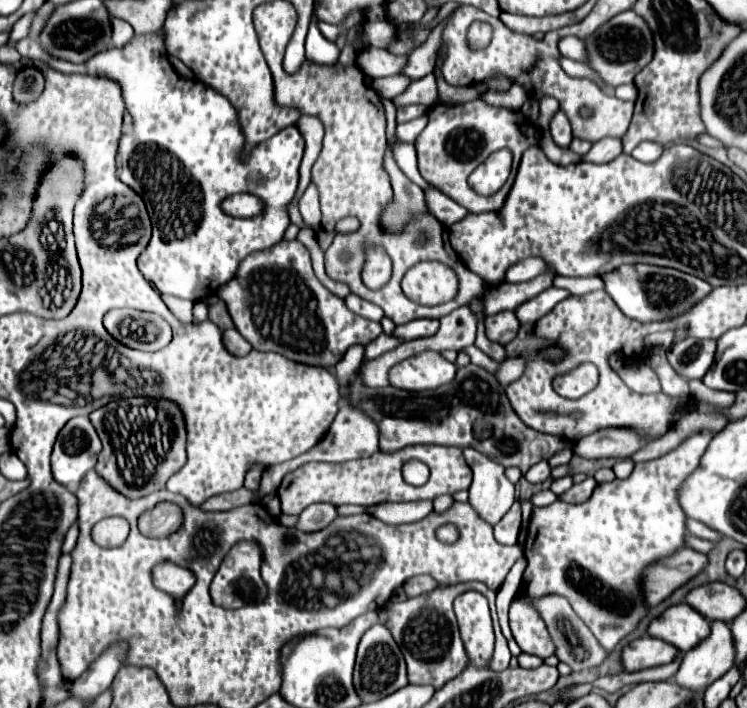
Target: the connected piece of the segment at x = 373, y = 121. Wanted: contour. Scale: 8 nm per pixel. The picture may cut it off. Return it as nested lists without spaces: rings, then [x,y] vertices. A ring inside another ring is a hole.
[[[270,1],[262,3],[254,9],[254,27],[260,39],[260,49],[266,57],[266,63],[274,77],[274,91],[276,91],[276,103],[282,107],[298,107],[304,115],[318,117],[326,127],[324,147],[318,155],[318,161],[312,167],[312,181],[316,183],[320,191],[320,205],[322,205],[322,227],[326,231],[334,233],[334,241],[326,251],[326,273],[336,279],[350,285],[352,293],[360,295],[362,299],[376,303],[382,307],[384,315],[390,317],[396,325],[408,323],[412,319],[428,317],[428,319],[440,319],[448,315],[450,311],[460,306],[468,305],[474,297],[483,295],[486,287],[483,280],[473,273],[460,261],[456,251],[452,249],[449,240],[449,229],[434,219],[434,215],[420,215],[415,218],[402,233],[386,233],[380,225],[380,215],[384,213],[388,203],[392,201],[393,190],[390,187],[388,173],[384,171],[382,157],[386,147],[385,130],[386,118],[384,105],[378,99],[378,93],[374,89],[368,89],[364,83],[364,73],[352,65],[318,65],[312,61],[304,61],[302,67],[296,73],[286,73],[282,69],[284,49],[286,42],[292,36],[297,23],[297,13],[292,5],[286,1]],[[342,217],[356,217],[360,221],[360,227],[354,233],[336,233],[336,223]],[[424,235],[426,245],[416,244],[416,239]],[[362,243],[376,243],[382,245],[392,259],[393,269],[390,281],[378,289],[368,289],[360,279],[360,267],[364,261],[364,249]],[[419,250],[428,250],[435,253],[416,253]],[[405,256],[405,261],[400,261]],[[452,257],[452,261],[446,259]],[[420,261],[440,261],[456,269],[459,278],[459,289],[456,297],[450,303],[442,303],[436,307],[424,307],[412,303],[408,297],[404,297],[400,289],[400,281],[412,265]]]

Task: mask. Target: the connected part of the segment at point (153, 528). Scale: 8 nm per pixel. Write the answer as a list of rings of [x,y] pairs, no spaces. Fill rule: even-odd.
[[[164,501],[140,515],[138,527],[148,537],[164,537],[182,525],[182,511],[176,503]]]

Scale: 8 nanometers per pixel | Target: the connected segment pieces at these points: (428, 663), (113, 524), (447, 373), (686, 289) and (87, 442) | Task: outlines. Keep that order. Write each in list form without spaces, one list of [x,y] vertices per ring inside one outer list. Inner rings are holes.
[[[468,581],[468,583],[460,583],[460,585],[438,585],[434,591],[406,599],[402,603],[390,603],[386,609],[386,627],[392,633],[394,641],[398,643],[406,665],[408,665],[408,681],[414,685],[432,685],[436,689],[440,689],[444,683],[448,683],[450,679],[454,679],[456,675],[460,675],[460,671],[464,671],[464,667],[468,667],[468,655],[464,649],[464,643],[460,639],[458,633],[458,625],[456,625],[456,615],[452,609],[452,601],[462,595],[464,591],[480,591],[486,599],[488,599],[491,611],[492,624],[495,634],[495,648],[489,667],[492,671],[504,671],[510,663],[510,649],[506,643],[506,637],[500,631],[498,615],[496,610],[496,591],[488,589],[484,583],[478,581]]]
[[[122,517],[102,519],[92,529],[92,541],[100,547],[118,547],[128,537],[128,521]]]
[[[424,351],[412,355],[388,371],[388,381],[394,387],[410,391],[436,389],[454,379],[456,367],[436,351]]]
[[[622,265],[606,275],[602,275],[606,283],[608,295],[614,299],[614,303],[620,307],[620,311],[626,317],[632,317],[640,323],[652,323],[652,321],[666,321],[680,317],[688,309],[692,309],[696,303],[700,303],[714,287],[694,275],[676,271],[676,269],[664,269],[656,265]]]
[[[72,417],[62,427],[54,443],[52,451],[54,479],[74,493],[86,471],[94,469],[100,449],[102,445],[90,419]]]

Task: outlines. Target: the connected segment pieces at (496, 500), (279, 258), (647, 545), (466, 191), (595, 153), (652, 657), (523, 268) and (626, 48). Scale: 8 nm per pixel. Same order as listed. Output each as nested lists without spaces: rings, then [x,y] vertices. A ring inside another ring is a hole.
[[[464,449],[466,463],[474,471],[474,481],[468,489],[468,503],[488,525],[496,525],[516,501],[514,485],[506,479],[504,467],[476,449]]]
[[[282,239],[276,243],[276,247],[268,247],[268,251],[254,251],[248,255],[248,259],[240,261],[238,273],[234,275],[232,281],[228,281],[224,287],[218,291],[220,299],[226,303],[228,313],[240,331],[240,335],[258,351],[274,351],[280,353],[292,361],[308,363],[308,365],[322,365],[322,367],[332,367],[342,359],[346,349],[354,343],[370,343],[374,341],[380,333],[382,327],[380,323],[368,321],[356,313],[352,313],[344,299],[332,295],[314,275],[312,263],[310,263],[310,253],[308,249],[298,241],[286,241]]]
[[[700,431],[688,437],[680,447],[658,457],[654,461],[636,463],[634,471],[628,479],[614,479],[612,483],[598,483],[592,497],[586,503],[570,505],[564,501],[554,501],[548,507],[532,507],[532,519],[528,525],[528,537],[524,543],[524,555],[528,559],[528,567],[524,571],[522,581],[522,597],[512,601],[510,609],[510,627],[512,635],[518,641],[518,647],[524,653],[538,655],[546,659],[554,655],[554,643],[548,635],[548,629],[536,609],[528,603],[534,597],[558,593],[564,595],[576,615],[588,625],[588,629],[596,635],[600,645],[610,653],[620,639],[624,639],[638,621],[646,615],[646,605],[640,589],[640,571],[660,557],[672,555],[678,547],[684,547],[682,537],[686,535],[686,515],[678,503],[678,487],[682,481],[698,467],[704,449],[708,447],[712,433]]]
[[[474,99],[470,103],[462,105],[434,105],[428,111],[428,125],[416,139],[416,151],[418,151],[418,169],[420,175],[436,189],[440,189],[444,195],[450,195],[456,203],[466,207],[468,211],[498,211],[504,205],[504,199],[512,187],[522,153],[532,147],[541,147],[540,131],[534,123],[530,123],[520,111],[510,111],[506,107],[492,107],[490,103],[484,103],[484,99]],[[478,131],[478,133],[472,133]],[[503,148],[512,151],[513,165],[510,179],[506,181],[500,191],[496,191],[490,197],[478,195],[474,189],[468,187],[466,179],[468,175],[480,165],[490,153]]]
[[[606,137],[598,143],[592,145],[592,149],[582,155],[582,161],[592,161],[592,163],[608,163],[612,159],[616,159],[622,153],[622,141],[620,139],[612,139]]]
[[[656,637],[634,639],[622,649],[622,667],[626,671],[640,671],[648,667],[666,665],[676,657],[678,649]]]
[[[524,259],[524,261],[518,261],[514,265],[514,269],[508,271],[508,281],[510,283],[518,283],[518,281],[528,281],[528,279],[534,279],[538,273],[542,275],[546,271],[546,263],[542,259]]]
[[[632,9],[622,11],[616,17],[612,17],[608,23],[604,23],[596,33],[584,39],[588,47],[588,57],[590,63],[586,63],[592,71],[600,75],[600,79],[608,87],[618,87],[624,83],[632,83],[634,75],[646,67],[654,55],[654,45],[652,45],[652,31],[644,23],[642,17],[638,17]]]

